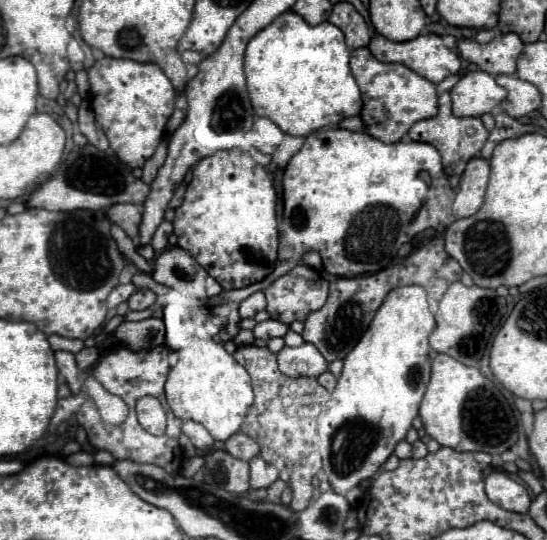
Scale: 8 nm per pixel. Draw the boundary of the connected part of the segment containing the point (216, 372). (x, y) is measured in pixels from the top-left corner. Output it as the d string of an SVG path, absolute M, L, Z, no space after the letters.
M203 339L179 351L179 361L171 367L165 383L165 397L179 419L197 421L213 439L225 441L239 431L245 413L253 403L253 389L247 369L241 367L221 343Z

